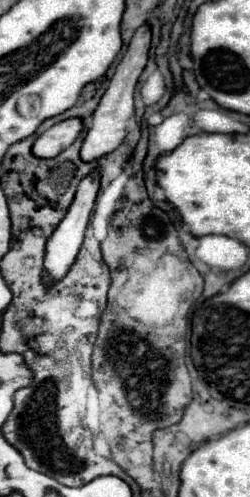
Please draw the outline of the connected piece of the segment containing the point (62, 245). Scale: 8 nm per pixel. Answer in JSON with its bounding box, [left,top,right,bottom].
[45,169,101,279]

